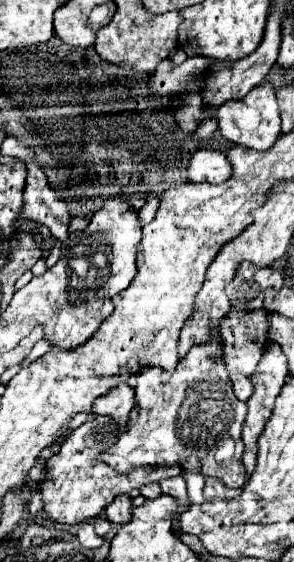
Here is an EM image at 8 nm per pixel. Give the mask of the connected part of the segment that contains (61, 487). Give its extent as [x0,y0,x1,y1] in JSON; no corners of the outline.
[38,416,182,524]

